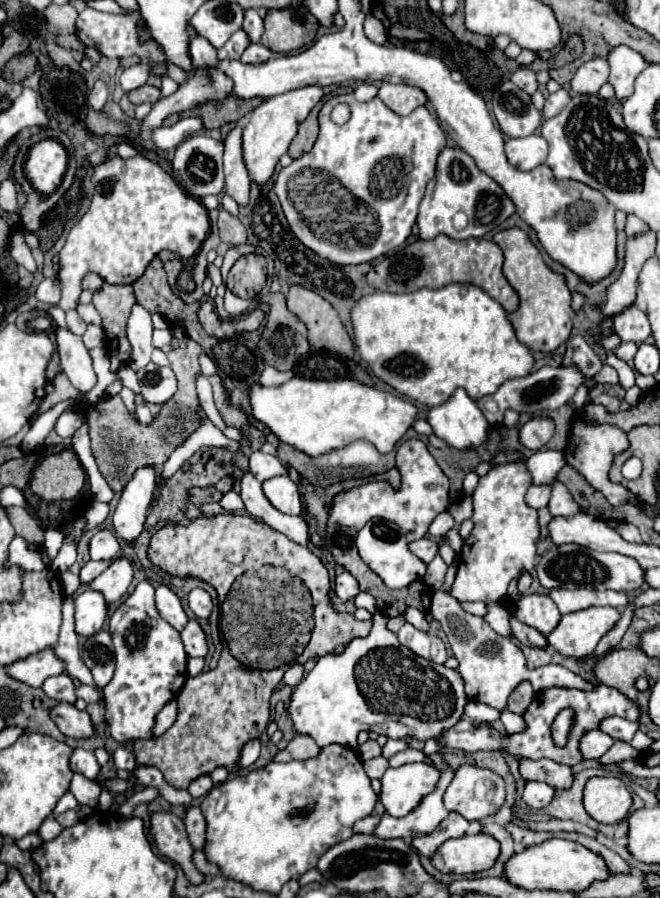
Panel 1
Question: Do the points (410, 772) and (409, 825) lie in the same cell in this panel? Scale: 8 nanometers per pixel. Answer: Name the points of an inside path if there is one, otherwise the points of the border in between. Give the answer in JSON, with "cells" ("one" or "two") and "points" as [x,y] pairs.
{"cells":"two","points":[[385,814],[396,818],[405,817],[405,815],[408,815],[419,805],[421,799],[425,798],[425,795],[433,792],[438,780]]}

